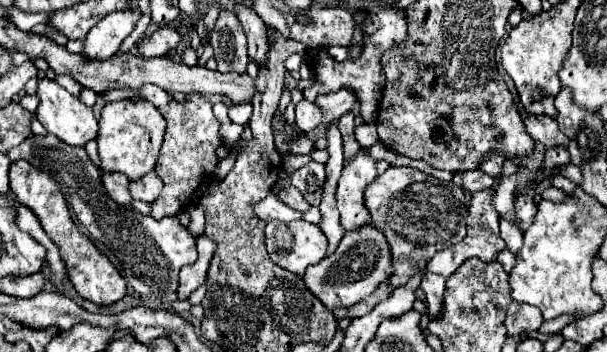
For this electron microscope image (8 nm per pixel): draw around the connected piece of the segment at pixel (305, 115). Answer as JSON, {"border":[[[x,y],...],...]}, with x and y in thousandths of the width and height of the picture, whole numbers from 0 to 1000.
{"border":[[[498,284],[488,295],[488,358],[498,375],[517,369],[527,352],[527,335],[530,335],[530,318],[514,290]]]}

